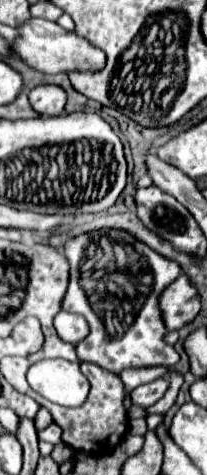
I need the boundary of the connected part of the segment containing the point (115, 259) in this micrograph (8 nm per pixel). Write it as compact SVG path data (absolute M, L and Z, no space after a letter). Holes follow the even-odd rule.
M115 228L91 230L83 232L75 238L69 238L63 246L63 254L69 262L69 288L63 296L63 310L83 314L89 322L89 336L77 344L77 354L85 362L99 364L101 368L119 374L125 368L139 368L139 366L175 366L179 362L177 350L165 342L169 334L167 326L163 324L163 312L159 306L163 290L175 282L181 274L181 266L175 260L169 260L149 248L147 244L139 242L133 234ZM121 248L139 248L137 258L125 258Z

